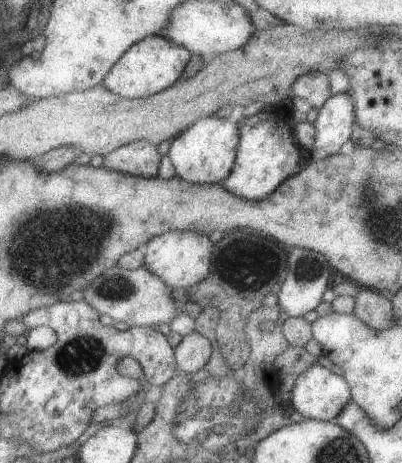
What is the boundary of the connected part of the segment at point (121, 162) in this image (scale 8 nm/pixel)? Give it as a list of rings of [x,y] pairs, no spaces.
[[[142,140],[129,143],[109,154],[103,160],[103,166],[138,177],[159,176],[161,152],[156,144]]]

